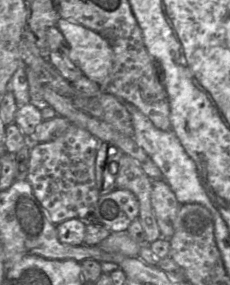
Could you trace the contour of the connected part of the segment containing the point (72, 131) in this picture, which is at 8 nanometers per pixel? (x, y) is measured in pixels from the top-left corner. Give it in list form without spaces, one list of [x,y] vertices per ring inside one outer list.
[[[74,124],[53,141],[30,143],[26,180],[53,224],[75,218],[85,220],[92,215],[100,197],[95,180],[95,160],[100,143],[88,131]]]

